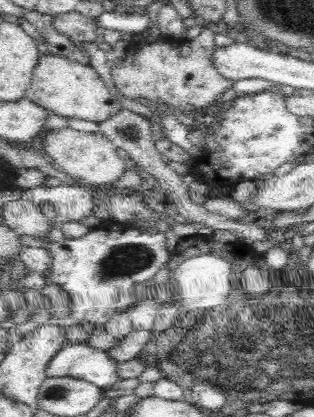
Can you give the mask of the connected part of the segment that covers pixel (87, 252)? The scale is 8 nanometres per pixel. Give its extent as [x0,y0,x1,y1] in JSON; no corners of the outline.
[21,227,174,326]

